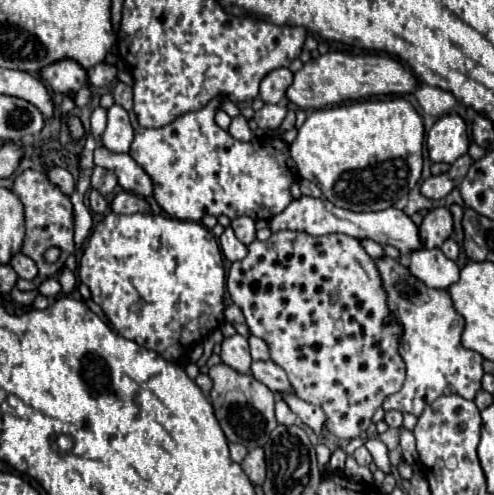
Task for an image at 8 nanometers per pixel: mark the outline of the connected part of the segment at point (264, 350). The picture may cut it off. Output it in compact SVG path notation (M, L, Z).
M250 336L248 338L248 344L250 344L250 354L254 360L268 360L270 358L270 352L268 352L268 346L262 338L256 338L256 336Z

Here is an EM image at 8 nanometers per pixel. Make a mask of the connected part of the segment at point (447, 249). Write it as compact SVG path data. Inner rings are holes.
M450 236L450 238L440 246L440 250L442 250L450 260L456 260L456 258L458 258L458 252L460 252L460 246L458 246L458 242L454 240L454 236Z

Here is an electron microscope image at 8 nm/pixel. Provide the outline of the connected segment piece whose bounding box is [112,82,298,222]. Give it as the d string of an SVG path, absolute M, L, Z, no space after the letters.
M118 82L118 84L114 86L114 90L112 90L112 96L114 96L114 102L120 104L120 106L130 114L130 122L132 122L132 126L134 126L134 140L132 140L132 146L130 146L130 156L132 156L132 158L144 168L144 172L152 178L152 184L154 184L154 198L156 198L156 202L160 204L160 208L164 208L164 212L170 214L172 218L200 222L206 214L212 214L212 216L226 214L228 218L250 216L252 220L258 220L258 218L260 218L260 220L270 220L272 216L280 214L280 212L290 204L290 184L298 178L298 170L296 170L296 166L294 166L294 162L292 162L292 158L290 158L290 154L288 154L288 144L286 144L286 142L282 142L282 140L278 140L278 138L264 138L264 140L256 138L256 140L252 140L252 142L240 142L240 140L232 138L226 130L222 130L215 122L215 114L219 108L214 108L214 100L212 100L210 104L206 104L202 110L198 110L198 112L188 112L188 114L180 116L178 120L174 120L174 122L168 124L168 126L162 126L162 128L146 128L146 130L144 130L144 128L138 124L138 120L136 120L136 116L134 116L134 110L132 110L132 88L130 88L128 84Z

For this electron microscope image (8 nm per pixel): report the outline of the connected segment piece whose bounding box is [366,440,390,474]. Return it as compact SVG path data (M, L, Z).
M368 440L368 442L366 442L366 448L370 450L370 454L372 454L372 458L374 458L376 466L388 474L388 472L390 472L388 448L386 448L386 446L384 446L380 440Z

